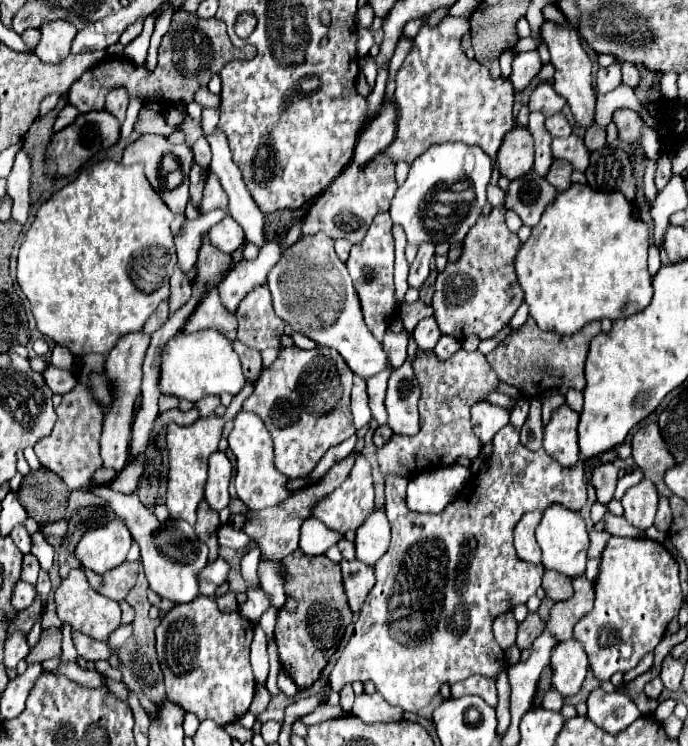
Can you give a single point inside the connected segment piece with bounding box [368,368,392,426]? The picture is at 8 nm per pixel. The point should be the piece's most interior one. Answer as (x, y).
(377, 384)

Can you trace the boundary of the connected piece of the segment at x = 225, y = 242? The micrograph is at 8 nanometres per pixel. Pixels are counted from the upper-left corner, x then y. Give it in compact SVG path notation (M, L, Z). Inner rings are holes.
M226 216L222 222L208 230L208 240L216 250L232 254L244 242L244 230L232 216Z

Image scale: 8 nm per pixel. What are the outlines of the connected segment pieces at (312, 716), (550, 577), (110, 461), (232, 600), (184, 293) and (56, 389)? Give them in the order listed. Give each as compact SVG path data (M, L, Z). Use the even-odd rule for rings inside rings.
M318 706L314 712L298 718L302 724L310 726L310 724L318 724L318 722L324 722L324 720L330 720L330 718L338 718L338 716L344 716L344 712L340 710L340 706Z
M546 570L542 578L542 588L552 600L566 600L572 596L572 580L556 570Z
M136 332L128 334L118 340L116 348L106 358L106 376L114 384L114 404L106 412L104 418L104 430L100 438L100 452L102 452L102 468L112 468L116 474L126 466L128 460L128 448L130 448L130 428L132 428L132 418L134 418L134 402L140 394L140 380L142 380L142 362L144 362L144 352L150 344L150 336Z
M234 592L224 594L216 602L218 602L218 608L222 608L222 612L236 612L238 610L238 602L236 602L236 594Z
M176 268L176 272L172 274L170 278L170 298L168 298L168 304L170 304L170 312L176 312L178 308L182 308L190 296L192 296L192 280L196 276L196 270L190 270L188 274L180 272Z
M48 366L48 370L44 372L44 380L54 394L66 394L78 384L78 376L74 370L62 370L56 366Z

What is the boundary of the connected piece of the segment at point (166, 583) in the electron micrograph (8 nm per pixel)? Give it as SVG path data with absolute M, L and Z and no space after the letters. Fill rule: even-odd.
M90 486L92 494L108 500L120 520L126 522L128 530L132 532L134 540L140 546L140 560L144 566L144 576L148 580L148 586L166 600L172 600L174 604L186 604L198 596L198 574L206 566L208 548L202 544L196 536L196 530L182 522L182 520L166 520L158 522L156 516L148 506L144 506L136 494L118 494L104 486Z

